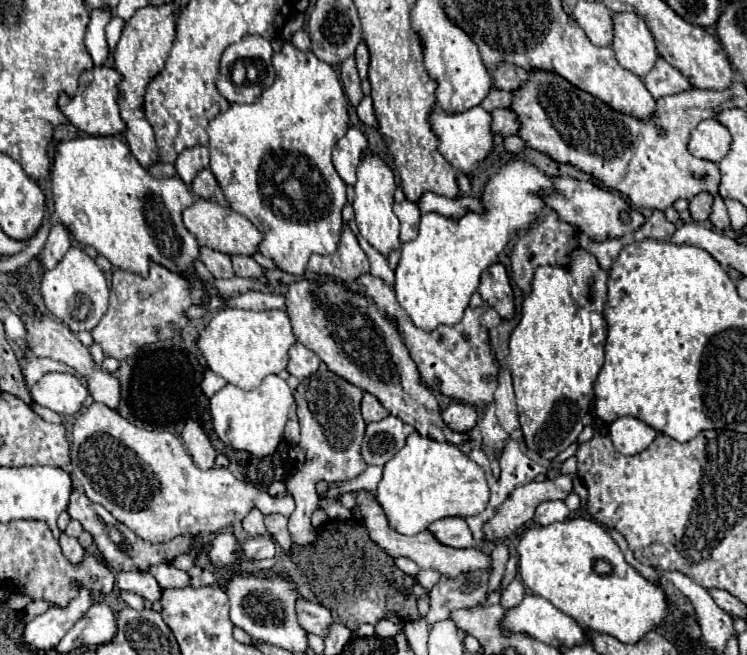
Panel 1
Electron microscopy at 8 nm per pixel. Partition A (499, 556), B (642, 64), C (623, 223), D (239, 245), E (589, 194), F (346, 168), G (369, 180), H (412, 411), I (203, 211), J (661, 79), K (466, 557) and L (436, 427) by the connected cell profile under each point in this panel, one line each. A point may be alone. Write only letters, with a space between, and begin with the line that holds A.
A
B
C E
D I
F
G
H L
J
K

